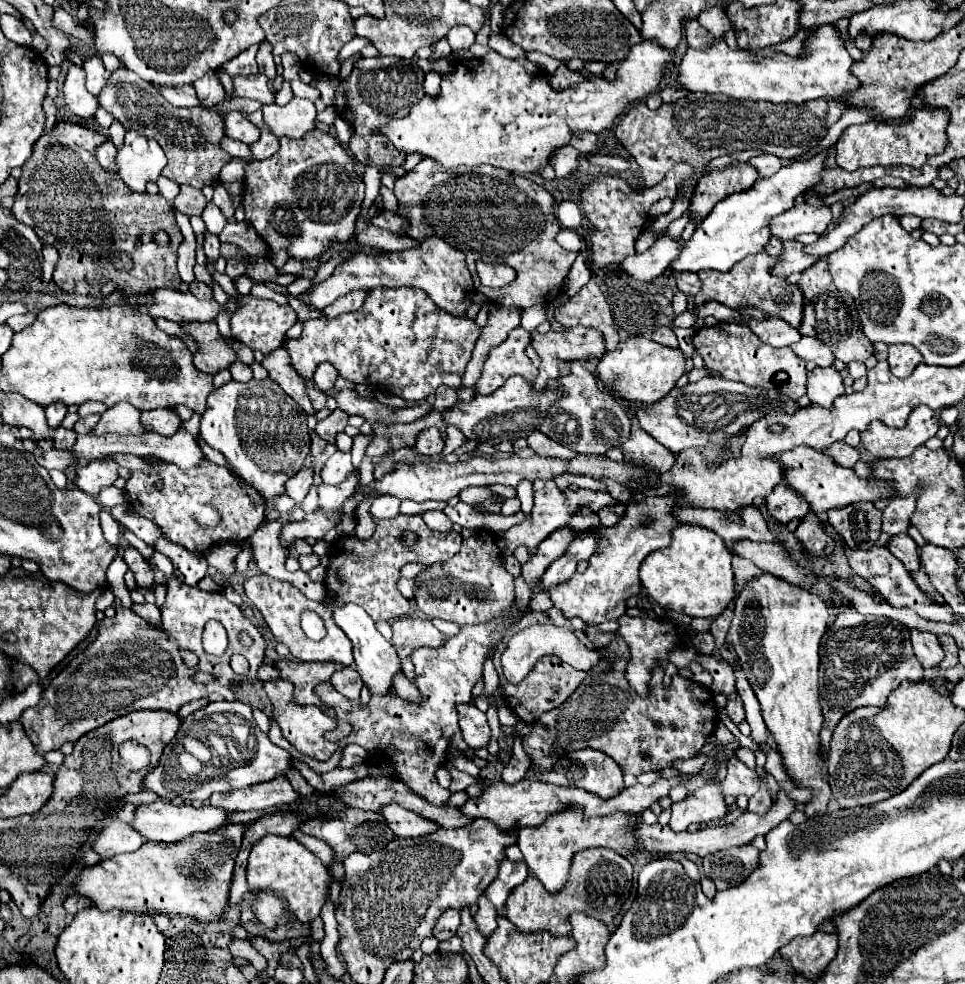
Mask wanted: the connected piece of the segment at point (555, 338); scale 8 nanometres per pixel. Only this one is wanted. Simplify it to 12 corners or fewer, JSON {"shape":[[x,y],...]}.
{"shape":[[584,325],[562,333],[534,331],[542,359],[535,391],[560,375],[560,363],[586,363],[606,353],[606,339]]}

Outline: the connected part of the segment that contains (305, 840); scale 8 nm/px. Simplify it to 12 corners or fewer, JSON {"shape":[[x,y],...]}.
{"shape":[[300,829],[294,835],[302,845],[320,857],[328,869],[334,855],[324,841],[304,835]]}

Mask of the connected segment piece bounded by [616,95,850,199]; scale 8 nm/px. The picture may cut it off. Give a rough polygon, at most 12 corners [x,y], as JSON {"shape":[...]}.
{"shape":[[686,95],[616,127],[644,185],[676,163],[762,149],[804,155],[850,105]]}

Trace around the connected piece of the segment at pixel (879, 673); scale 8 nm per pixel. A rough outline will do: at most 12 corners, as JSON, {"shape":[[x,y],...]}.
{"shape":[[840,613],[822,639],[822,757],[838,721],[924,679],[900,621]]}

